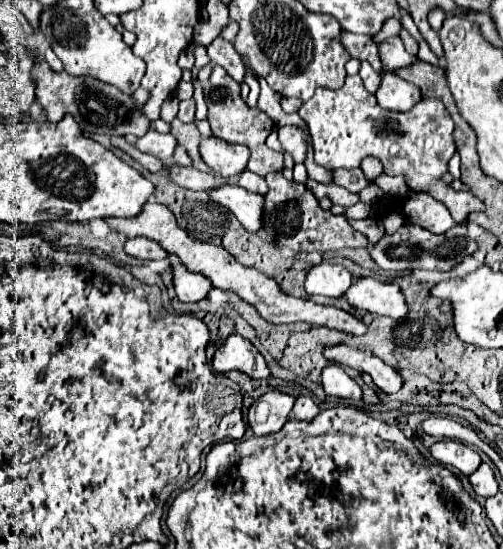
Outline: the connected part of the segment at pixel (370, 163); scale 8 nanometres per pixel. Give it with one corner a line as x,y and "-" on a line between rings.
367,157
367,159
363,159
363,163
361,163
361,169
363,169
363,173
365,173
365,177
367,179
377,179
381,173
383,173
383,165
381,165
381,161
379,159
375,159
375,157

